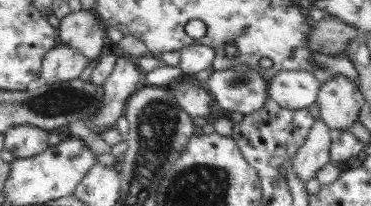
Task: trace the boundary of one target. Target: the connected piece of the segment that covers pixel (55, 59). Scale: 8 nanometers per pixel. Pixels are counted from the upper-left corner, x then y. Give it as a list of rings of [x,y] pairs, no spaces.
[[[60,41],[44,58],[41,81],[55,84],[75,80],[84,73],[86,65],[87,57],[84,57],[79,49],[71,48],[67,43]]]

